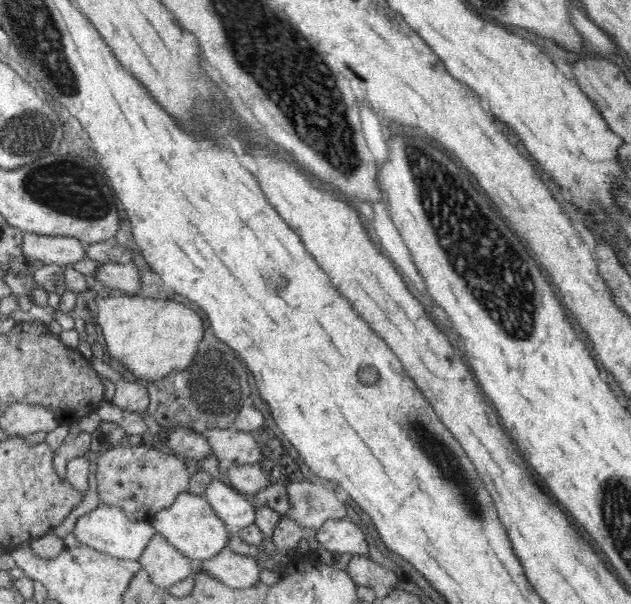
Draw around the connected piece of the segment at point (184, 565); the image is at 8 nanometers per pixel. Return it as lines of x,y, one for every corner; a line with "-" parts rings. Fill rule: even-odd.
160,533
150,538
138,562
149,575
150,581
160,588
170,588
193,575
191,559
172,547

